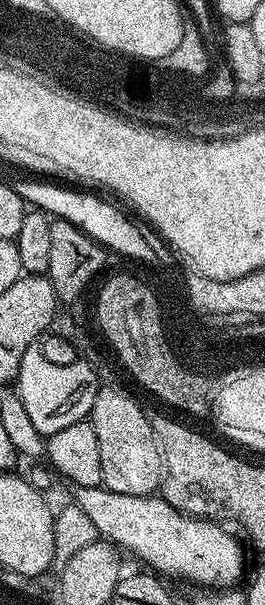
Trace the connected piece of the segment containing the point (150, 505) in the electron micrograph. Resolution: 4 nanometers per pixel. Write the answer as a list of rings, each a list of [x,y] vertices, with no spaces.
[[[104,484],[100,486],[78,486],[75,493],[75,505],[83,508],[95,524],[98,535],[108,540],[122,551],[131,550],[137,557],[146,562],[146,567],[152,568],[158,575],[169,578],[182,578],[185,582],[194,582],[197,588],[233,588],[246,573],[245,554],[241,546],[224,530],[224,525],[213,520],[192,518],[190,514],[181,514],[171,504],[165,502],[164,497],[127,496],[123,492],[111,492]]]

